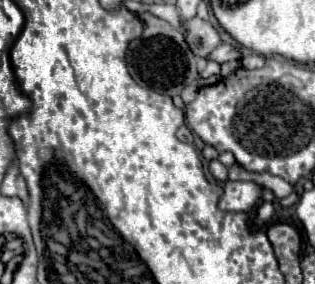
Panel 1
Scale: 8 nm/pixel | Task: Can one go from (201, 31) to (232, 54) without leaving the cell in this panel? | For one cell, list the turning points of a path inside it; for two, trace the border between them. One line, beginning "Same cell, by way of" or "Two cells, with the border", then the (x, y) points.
Two cells, with the border (204, 61), (205, 57), (210, 52), (212, 52), (214, 48), (217, 48), (223, 41)

